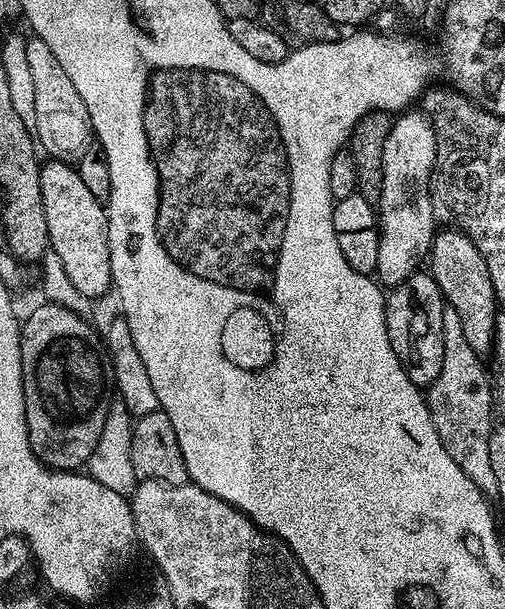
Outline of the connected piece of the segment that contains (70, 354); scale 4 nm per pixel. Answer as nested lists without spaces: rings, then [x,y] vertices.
[[[42,304],[20,323],[22,388],[34,456],[56,471],[85,468],[115,398],[113,361],[103,336],[64,305]]]

